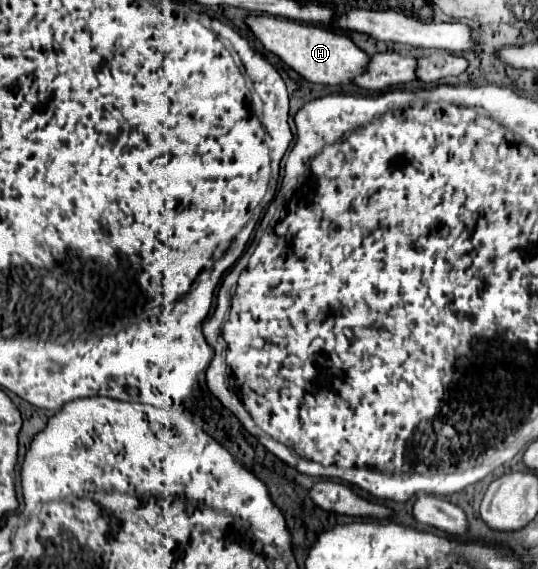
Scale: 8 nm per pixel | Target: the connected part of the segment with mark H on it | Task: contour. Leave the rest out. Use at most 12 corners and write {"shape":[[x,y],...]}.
{"shape":[[275,16],[245,24],[313,84],[353,82],[369,56],[347,34]]}

